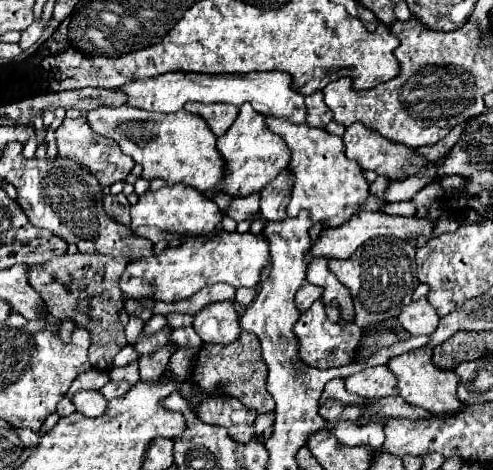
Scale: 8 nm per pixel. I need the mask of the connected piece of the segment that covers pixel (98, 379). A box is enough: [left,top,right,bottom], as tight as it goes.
[67,370,109,396]

